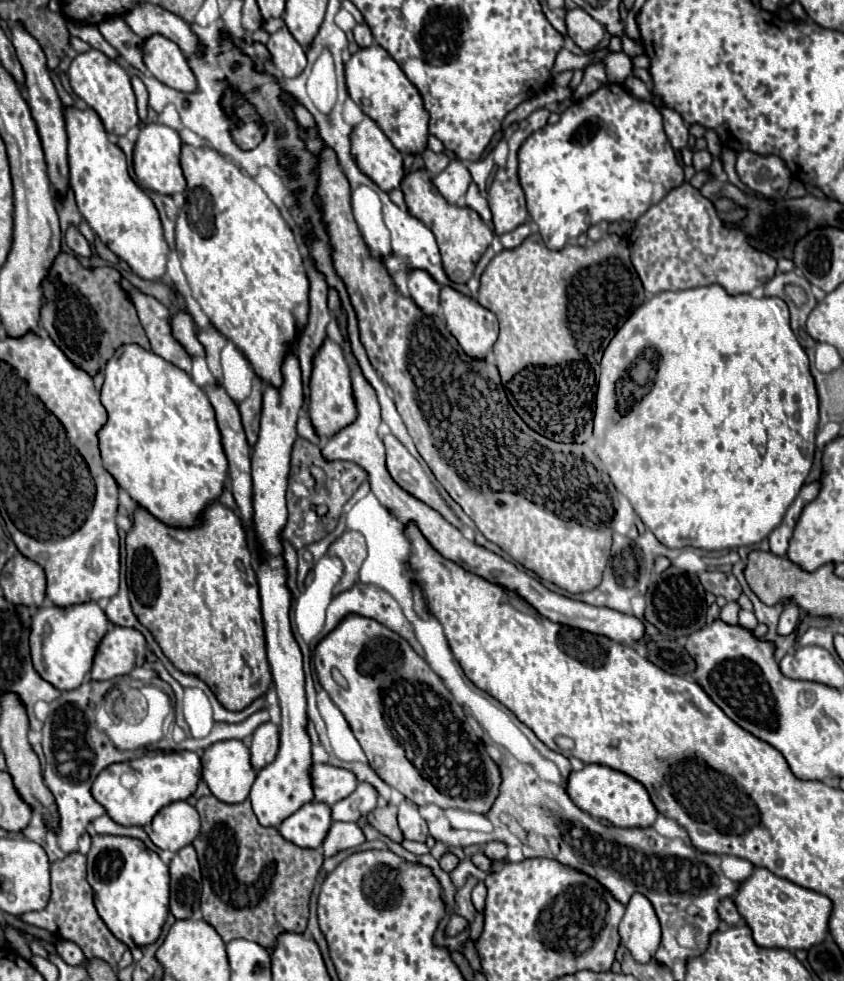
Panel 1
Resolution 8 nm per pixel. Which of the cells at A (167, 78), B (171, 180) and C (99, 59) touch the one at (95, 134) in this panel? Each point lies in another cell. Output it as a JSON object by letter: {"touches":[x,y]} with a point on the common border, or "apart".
{"A":"apart","B":{"touches":[139,184]},"C":{"touches":[100,119]}}

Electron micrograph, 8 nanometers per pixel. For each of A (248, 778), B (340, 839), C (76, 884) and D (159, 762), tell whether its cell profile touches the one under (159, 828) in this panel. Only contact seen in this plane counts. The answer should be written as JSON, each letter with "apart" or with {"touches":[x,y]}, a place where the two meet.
{"A":"apart","B":"apart","C":"apart","D":{"touches":[163,807]}}

